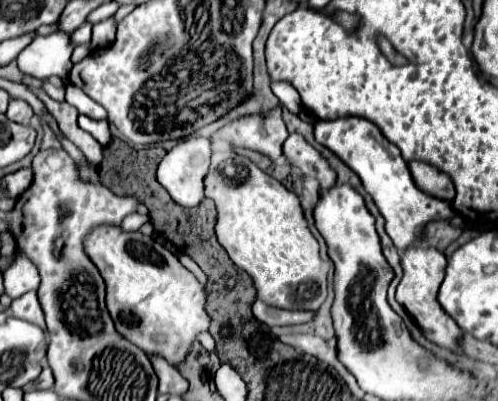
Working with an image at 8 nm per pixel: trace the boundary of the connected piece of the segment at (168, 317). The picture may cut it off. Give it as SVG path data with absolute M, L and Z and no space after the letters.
M98 225L86 235L84 253L106 281L106 307L116 331L144 353L156 353L172 365L184 361L192 339L210 325L204 313L204 285L180 265L174 253L140 231L128 233L116 225Z

